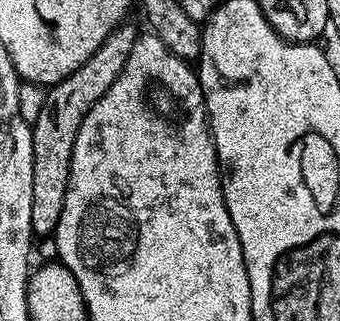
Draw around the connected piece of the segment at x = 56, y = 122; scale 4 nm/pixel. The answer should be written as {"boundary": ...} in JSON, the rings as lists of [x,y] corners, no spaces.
{"boundary":[[[130,21],[123,22],[122,26],[117,27],[102,42],[96,49],[96,53],[92,53],[92,57],[88,57],[88,61],[84,61],[84,65],[80,65],[80,69],[76,69],[76,73],[64,77],[46,91],[44,109],[40,109],[40,117],[36,117],[36,121],[32,125],[32,229],[35,236],[50,237],[57,229],[60,213],[64,209],[64,193],[68,193],[68,177],[72,169],[72,149],[76,145],[76,133],[80,133],[80,125],[84,121],[88,109],[92,109],[92,105],[96,105],[96,101],[100,101],[100,97],[104,97],[104,93],[108,93],[112,81],[116,81],[116,77],[120,77],[124,65],[128,65],[128,57],[132,57],[132,45],[136,45],[139,34],[139,28],[134,28]]]}

